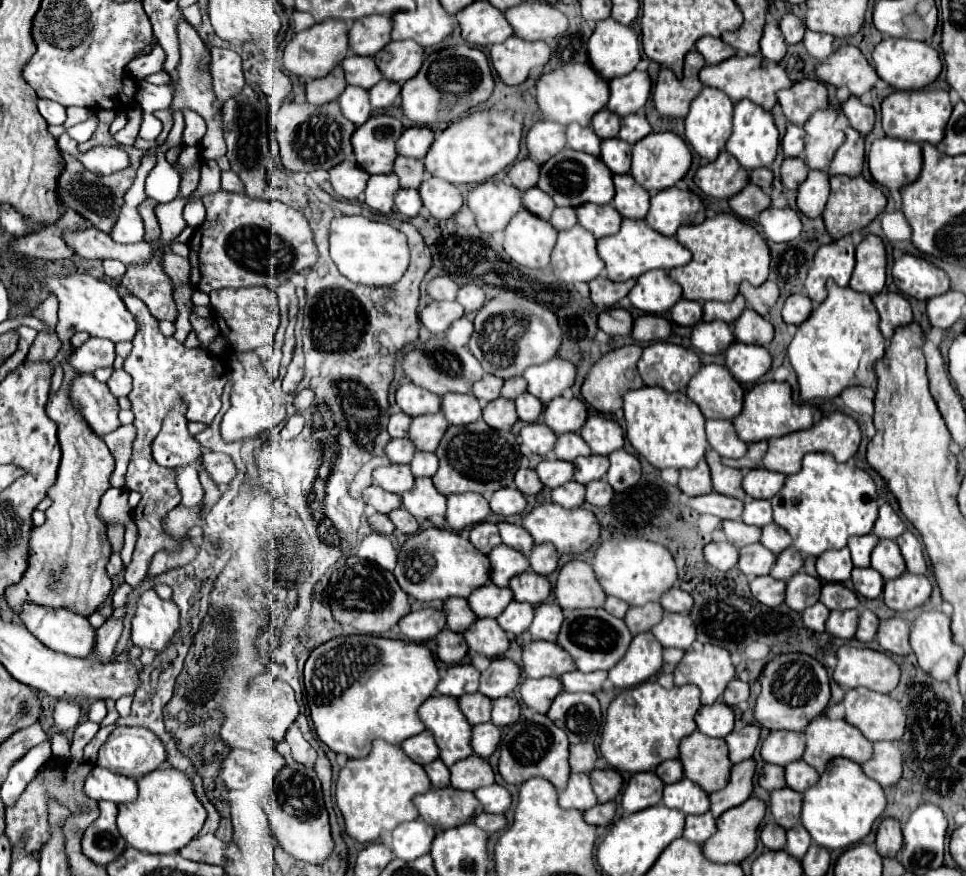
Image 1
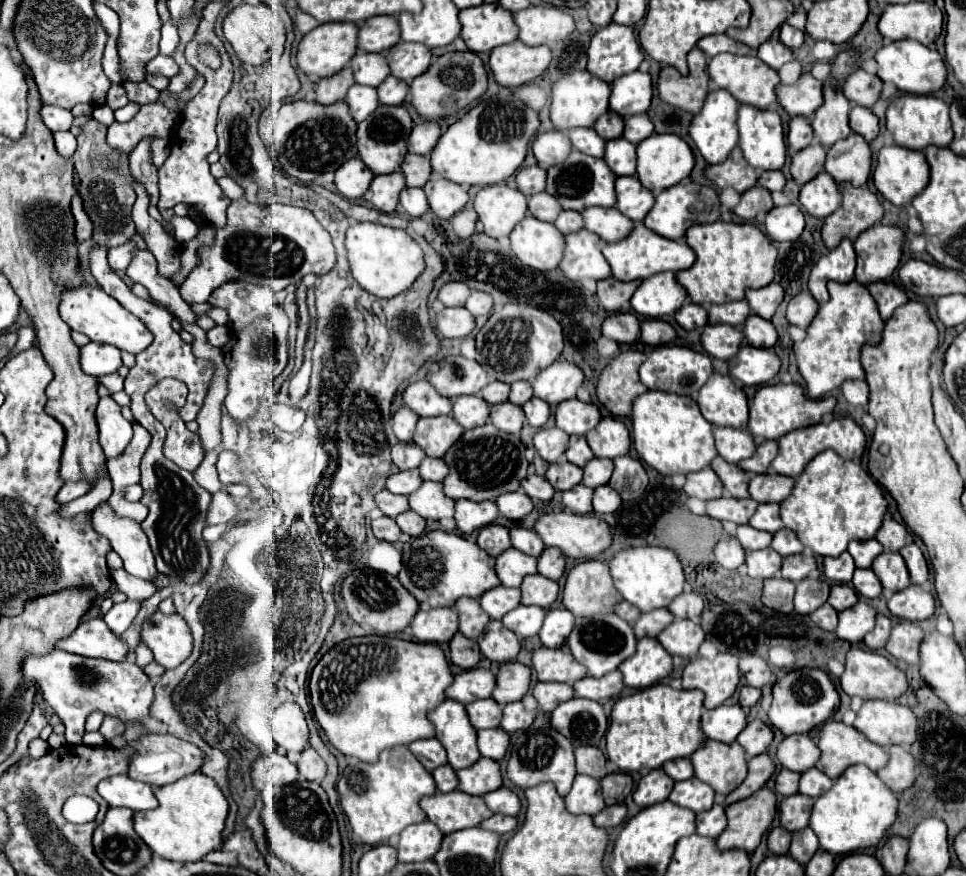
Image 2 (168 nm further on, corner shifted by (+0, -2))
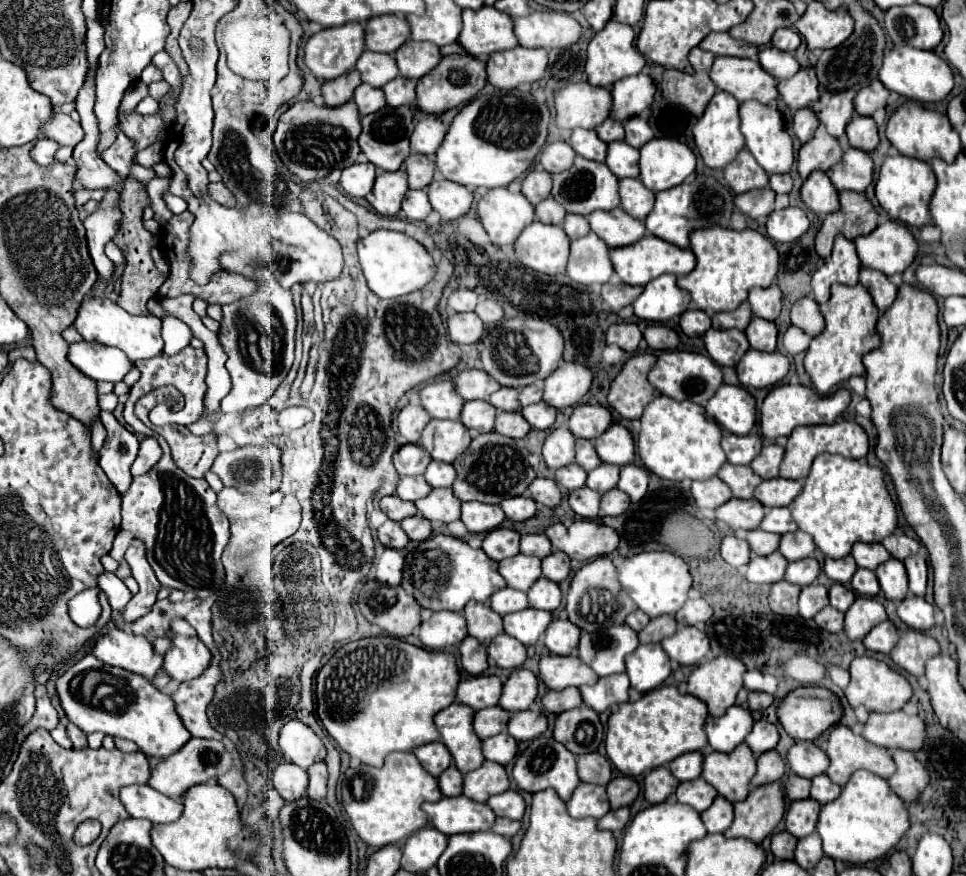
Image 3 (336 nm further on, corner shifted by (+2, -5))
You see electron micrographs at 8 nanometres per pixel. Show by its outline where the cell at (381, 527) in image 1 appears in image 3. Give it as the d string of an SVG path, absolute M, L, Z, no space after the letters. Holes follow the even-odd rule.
M387 520L387 522L377 530L377 534L379 534L381 544L387 546L387 548L397 548L397 550L401 550L401 548L405 548L407 542L409 542L409 538L407 538L407 534L403 532L403 528L399 526L399 522L393 522L393 520Z

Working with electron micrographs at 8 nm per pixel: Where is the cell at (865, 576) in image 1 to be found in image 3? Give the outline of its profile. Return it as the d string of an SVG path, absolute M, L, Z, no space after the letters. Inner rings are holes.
M859 568L851 578L851 586L855 592L859 592L863 596L877 596L879 594L879 582L877 582L877 576L873 570Z

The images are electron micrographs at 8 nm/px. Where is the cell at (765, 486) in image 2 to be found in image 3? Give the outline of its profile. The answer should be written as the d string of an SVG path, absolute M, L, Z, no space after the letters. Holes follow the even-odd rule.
M773 478L773 480L763 480L755 488L755 498L763 506L789 506L797 494L801 492L803 484L799 480L787 480L787 478Z

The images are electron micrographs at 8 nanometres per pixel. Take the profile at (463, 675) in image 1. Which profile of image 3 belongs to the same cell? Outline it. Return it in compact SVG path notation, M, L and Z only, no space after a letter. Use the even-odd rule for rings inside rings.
M467 676L459 682L457 702L471 706L473 710L483 710L497 706L501 698L503 682L499 676Z

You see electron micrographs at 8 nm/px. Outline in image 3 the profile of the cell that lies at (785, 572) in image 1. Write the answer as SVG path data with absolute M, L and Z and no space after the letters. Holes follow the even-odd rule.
M803 558L803 560L789 562L787 572L785 572L785 580L791 584L797 584L797 586L807 586L817 580L819 572L821 572L821 566L815 558Z

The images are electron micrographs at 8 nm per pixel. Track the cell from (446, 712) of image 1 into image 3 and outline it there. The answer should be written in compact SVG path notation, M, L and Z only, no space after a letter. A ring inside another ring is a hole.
M453 702L435 716L441 740L449 748L453 762L461 774L471 772L485 762L481 740L473 732L473 716L475 710L463 706L461 702Z

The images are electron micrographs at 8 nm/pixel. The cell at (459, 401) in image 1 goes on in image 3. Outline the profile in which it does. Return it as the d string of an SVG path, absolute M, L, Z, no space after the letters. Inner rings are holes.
M471 400L471 402L465 402L465 406L463 406L461 422L473 434L491 432L495 428L495 414L497 414L497 410L493 408L493 404L485 402L485 400Z

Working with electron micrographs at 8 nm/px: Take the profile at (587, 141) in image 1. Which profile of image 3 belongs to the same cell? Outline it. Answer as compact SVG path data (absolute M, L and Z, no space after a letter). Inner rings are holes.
M575 128L571 134L569 144L573 146L573 150L587 158L587 160L597 160L597 162L605 162L607 156L607 144L603 140L597 140L595 130L585 130L585 128Z

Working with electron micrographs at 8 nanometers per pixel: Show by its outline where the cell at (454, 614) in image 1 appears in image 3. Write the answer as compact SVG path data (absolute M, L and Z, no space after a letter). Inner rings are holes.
M469 602L463 610L467 618L467 630L469 636L481 640L483 646L489 646L493 636L499 636L503 632L503 622L497 612L491 610L489 604L481 602Z

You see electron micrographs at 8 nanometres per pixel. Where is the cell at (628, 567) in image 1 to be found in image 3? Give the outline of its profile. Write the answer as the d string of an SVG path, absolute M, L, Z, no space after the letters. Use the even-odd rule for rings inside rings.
M641 552L627 558L625 564L617 568L617 572L623 590L649 618L657 618L661 614L675 614L685 604L687 592L693 582L689 566L681 556L673 552Z

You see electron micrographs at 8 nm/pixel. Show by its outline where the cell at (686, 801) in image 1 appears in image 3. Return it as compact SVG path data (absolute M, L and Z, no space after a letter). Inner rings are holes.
M695 778L689 782L681 782L675 796L681 804L689 804L697 812L703 812L713 804L717 790L711 784L707 784L703 778Z

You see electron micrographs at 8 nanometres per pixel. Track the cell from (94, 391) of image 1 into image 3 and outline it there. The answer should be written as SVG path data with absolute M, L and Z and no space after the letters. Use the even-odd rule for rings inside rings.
M101 412L101 422L107 430L107 438L103 442L103 448L99 450L99 464L115 490L119 494L125 494L129 490L129 484L133 482L131 464L137 458L139 440L133 432L117 422L113 412Z

